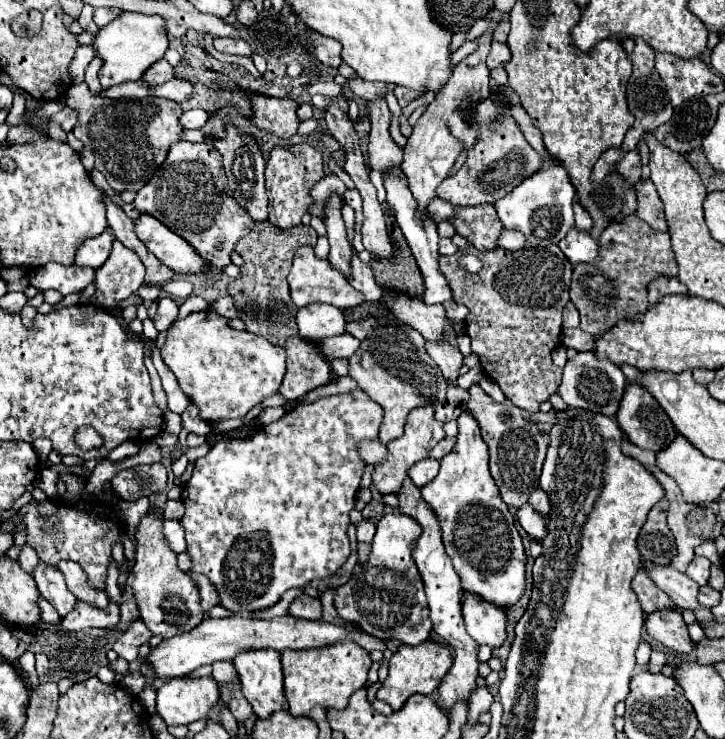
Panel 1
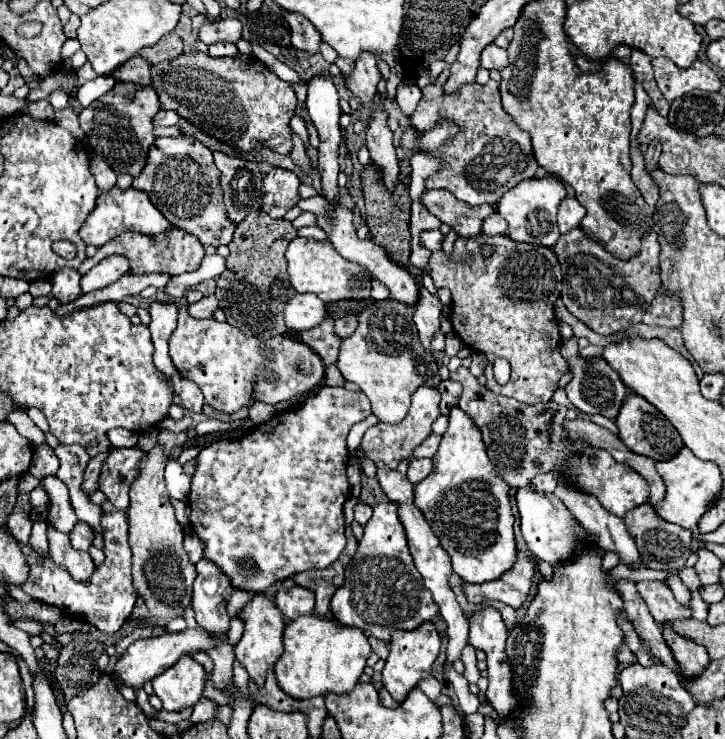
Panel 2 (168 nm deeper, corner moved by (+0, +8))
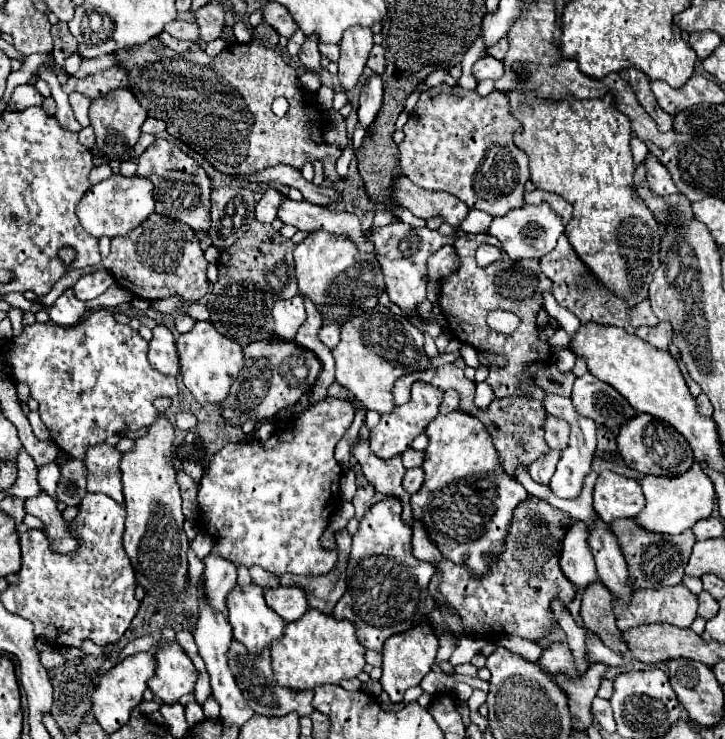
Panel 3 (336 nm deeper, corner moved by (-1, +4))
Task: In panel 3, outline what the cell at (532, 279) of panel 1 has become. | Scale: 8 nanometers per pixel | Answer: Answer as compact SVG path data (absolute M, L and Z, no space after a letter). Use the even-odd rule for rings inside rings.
M463 231L459 233L455 247L461 257L461 267L457 273L441 279L439 305L441 305L443 315L447 317L447 323L449 323L455 339L471 345L479 353L487 353L493 357L497 357L497 355L505 357L505 361L507 361L505 367L495 367L495 365L489 367L487 383L493 389L495 397L503 399L503 397L517 395L517 397L531 399L531 395L521 391L519 385L521 383L537 385L535 379L527 373L527 369L537 363L551 363L551 359L553 359L551 345L549 345L549 341L539 339L539 325L537 325L537 313L543 307L543 293L553 289L551 287L553 281L549 281L549 277L545 277L545 273L541 271L541 263L537 259L513 261L505 253L501 255L499 261L495 261L487 267L477 267L477 263L473 261L473 255L481 243L499 245L499 241L493 235L471 235L471 233L463 233ZM495 309L505 309L505 311L515 313L521 319L519 327L509 335L493 331L487 325L487 315Z

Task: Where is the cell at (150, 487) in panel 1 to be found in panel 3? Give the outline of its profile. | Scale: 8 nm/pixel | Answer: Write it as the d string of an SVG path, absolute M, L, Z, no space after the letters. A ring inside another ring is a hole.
M95 445L87 451L87 491L105 493L117 503L125 503L123 485L121 485L121 451L109 445Z

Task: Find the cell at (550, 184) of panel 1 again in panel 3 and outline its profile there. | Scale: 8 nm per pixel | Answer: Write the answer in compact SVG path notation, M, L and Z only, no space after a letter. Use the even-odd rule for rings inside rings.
M525 203L523 207L509 211L509 215L493 219L493 223L489 227L489 233L501 241L503 249L507 251L507 255L511 259L523 259L523 257L541 259L543 255L547 255L555 247L557 237L563 231L565 231L565 227L563 227L561 219L553 213L553 209L547 203L539 203L539 205Z

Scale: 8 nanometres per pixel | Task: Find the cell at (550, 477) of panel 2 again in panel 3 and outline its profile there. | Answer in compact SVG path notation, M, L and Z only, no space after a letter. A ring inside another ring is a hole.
M545 455L543 459L537 459L535 463L531 463L529 475L533 477L533 481L537 481L541 485L549 485L549 479L553 477L555 465L557 465L557 457L555 455Z

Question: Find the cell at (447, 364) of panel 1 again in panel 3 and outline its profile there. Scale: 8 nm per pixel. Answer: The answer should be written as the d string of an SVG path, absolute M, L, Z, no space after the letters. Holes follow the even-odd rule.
M391 223L381 229L375 229L369 233L369 241L373 241L375 251L379 255L379 263L385 275L387 295L389 299L399 305L409 317L417 317L419 303L425 301L425 289L427 289L427 259L443 245L453 245L457 235L443 237L439 231L431 231L427 227L415 229L407 223Z

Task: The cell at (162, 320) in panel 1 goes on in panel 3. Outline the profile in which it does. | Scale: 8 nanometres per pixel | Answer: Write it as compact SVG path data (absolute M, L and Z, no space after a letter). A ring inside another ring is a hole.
M157 325L153 329L153 339L149 341L149 363L163 375L169 377L179 375L179 359L177 359L173 331L165 325Z

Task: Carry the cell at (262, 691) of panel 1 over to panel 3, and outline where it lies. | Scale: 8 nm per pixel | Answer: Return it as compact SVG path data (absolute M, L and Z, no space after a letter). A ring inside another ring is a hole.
M251 583L249 587L241 589L241 587L235 587L231 591L231 595L227 597L227 609L229 609L229 623L233 627L233 637L243 643L247 647L247 651L251 655L261 655L265 647L271 647L273 641L281 639L283 637L283 631L285 631L285 621L273 611L267 607L265 603L265 597L263 597L263 589L255 583Z

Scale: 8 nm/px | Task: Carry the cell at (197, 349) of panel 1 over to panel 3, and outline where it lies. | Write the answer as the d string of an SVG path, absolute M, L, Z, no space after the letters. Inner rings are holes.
M197 321L189 333L181 333L177 337L177 353L183 383L201 405L221 405L229 395L231 383L237 379L241 367L245 365L243 347L231 339L225 339L225 335L221 335L209 321Z

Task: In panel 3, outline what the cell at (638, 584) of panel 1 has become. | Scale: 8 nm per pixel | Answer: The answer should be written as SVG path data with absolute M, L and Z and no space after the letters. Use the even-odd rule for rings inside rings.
M683 585L661 589L639 589L633 593L629 615L617 615L617 627L627 631L641 623L671 623L689 627L699 609L697 597Z

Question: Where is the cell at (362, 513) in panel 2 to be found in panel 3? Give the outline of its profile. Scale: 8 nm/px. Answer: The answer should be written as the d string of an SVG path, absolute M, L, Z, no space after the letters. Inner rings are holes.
M367 485L365 489L363 489L363 487L357 489L357 493L355 493L355 497L353 497L353 507L355 507L355 517L357 517L357 519L361 519L361 517L365 515L365 511L369 511L373 495L375 495L373 485Z

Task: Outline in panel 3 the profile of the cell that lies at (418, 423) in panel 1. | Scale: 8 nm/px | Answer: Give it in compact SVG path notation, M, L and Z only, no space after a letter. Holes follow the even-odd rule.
M423 381L413 383L409 403L393 409L393 413L389 413L389 415L381 415L379 425L371 431L371 439L369 439L371 451L377 453L377 457L381 457L381 459L391 459L391 457L401 455L403 451L407 451L411 447L413 439L421 431L425 431L425 427L437 417L441 399L443 399L443 391L441 389L437 389L437 387L429 385L429 383L423 383Z

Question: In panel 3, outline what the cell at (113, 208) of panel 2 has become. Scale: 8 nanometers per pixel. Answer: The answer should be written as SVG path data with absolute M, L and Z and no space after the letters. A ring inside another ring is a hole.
M113 175L93 187L85 193L81 203L77 205L77 217L85 231L93 235L95 239L99 237L121 237L131 233L137 225L141 225L145 219L149 219L155 213L155 201L153 201L153 185L149 179L141 177L121 177Z

